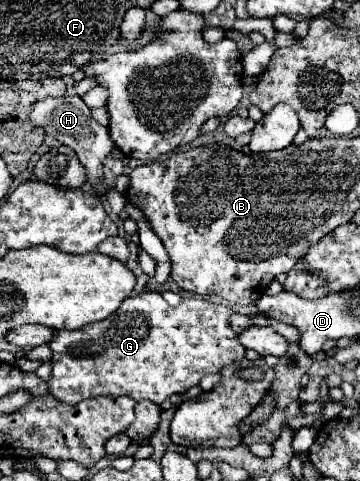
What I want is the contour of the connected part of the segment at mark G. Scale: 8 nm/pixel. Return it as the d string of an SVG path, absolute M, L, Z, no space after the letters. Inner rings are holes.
M158 292L126 298L118 314L80 330L58 330L50 340L52 378L50 394L62 402L78 404L96 396L130 396L162 404L172 394L196 386L202 376L244 358L246 350L230 328L232 308L204 298L184 298L172 308Z

